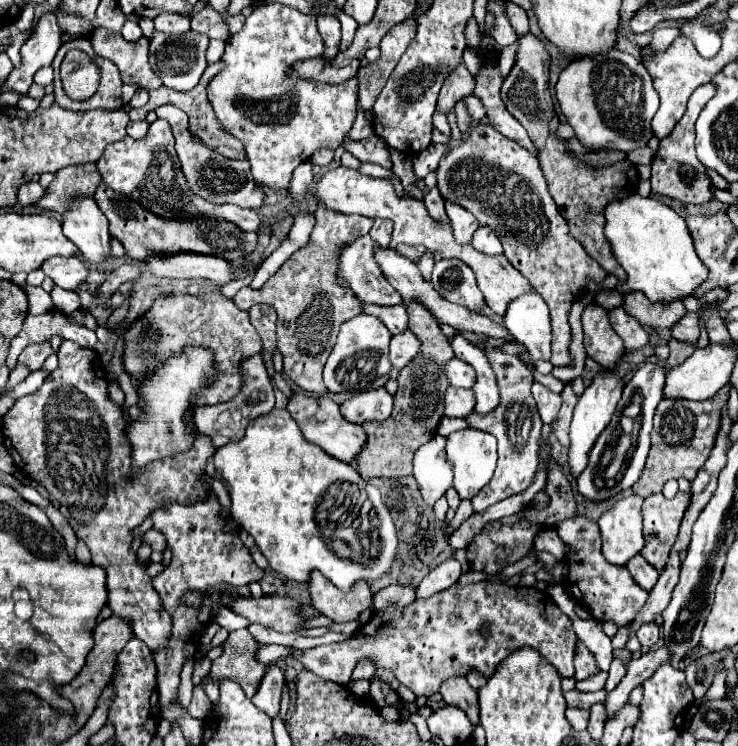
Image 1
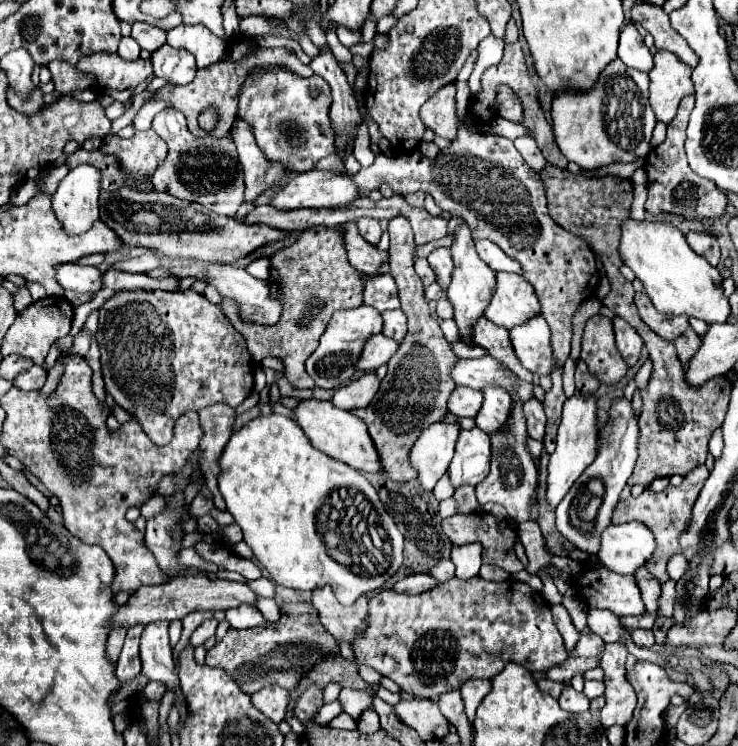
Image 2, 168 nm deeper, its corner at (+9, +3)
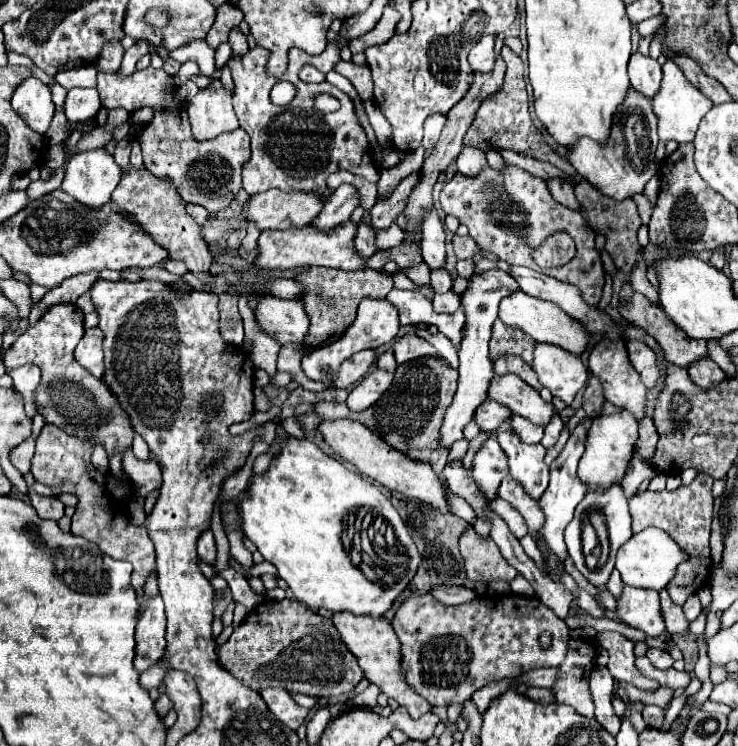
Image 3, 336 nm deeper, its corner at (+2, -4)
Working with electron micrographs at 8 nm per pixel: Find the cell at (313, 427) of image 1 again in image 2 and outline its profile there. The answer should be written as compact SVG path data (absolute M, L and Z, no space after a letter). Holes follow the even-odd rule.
M304 399L300 401L294 409L294 421L302 427L302 431L306 433L308 441L322 453L358 469L358 471L368 471L368 473L376 473L380 471L380 461L378 461L378 453L374 449L374 443L366 431L366 423L356 417L350 411L342 411L338 407L334 407L330 401L318 401L318 399Z

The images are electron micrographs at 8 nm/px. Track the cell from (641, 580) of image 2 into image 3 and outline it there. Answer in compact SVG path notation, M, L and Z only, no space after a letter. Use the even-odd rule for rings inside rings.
M661 590L659 594L661 594L661 610L663 610L665 624L667 624L667 632L669 634L687 634L689 632L689 620L685 618L683 608L673 604L667 590Z

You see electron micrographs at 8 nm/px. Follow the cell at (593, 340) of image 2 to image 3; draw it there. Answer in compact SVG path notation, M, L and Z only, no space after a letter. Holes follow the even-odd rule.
M603 340L599 346L595 346L589 354L587 366L591 370L593 376L599 378L599 382L603 384L603 392L605 392L605 400L611 402L613 406L631 412L637 422L645 416L645 396L647 396L647 388L641 382L641 378L637 376L637 370L631 366L629 356L627 356L627 348L621 340Z

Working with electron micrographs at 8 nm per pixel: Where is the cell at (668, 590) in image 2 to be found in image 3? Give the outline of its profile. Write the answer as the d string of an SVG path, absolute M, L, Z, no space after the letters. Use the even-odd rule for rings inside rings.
M689 596L689 600L683 604L683 610L685 610L685 616L689 622L693 622L699 614L701 614L701 604L699 604L699 598L697 596Z

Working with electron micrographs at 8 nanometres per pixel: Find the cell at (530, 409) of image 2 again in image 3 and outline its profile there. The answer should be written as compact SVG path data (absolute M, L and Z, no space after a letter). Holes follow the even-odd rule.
M521 416L511 418L511 428L513 428L513 432L517 432L517 436L525 444L537 444L543 438L543 428L525 420L525 418L521 418Z

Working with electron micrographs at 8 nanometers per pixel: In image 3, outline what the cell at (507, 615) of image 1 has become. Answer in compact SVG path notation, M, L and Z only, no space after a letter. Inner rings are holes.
M431 594L411 596L401 604L391 624L403 644L401 664L409 686L435 706L449 706L457 702L461 704L469 700L473 692L493 680L515 678L533 668L555 668L565 660L569 644L569 628L559 616L551 612L551 608L545 608L545 604L541 604L537 598L517 594L497 594L489 598L481 596L471 604L461 606L445 606ZM543 630L553 634L553 644L547 650L539 648L539 634Z

